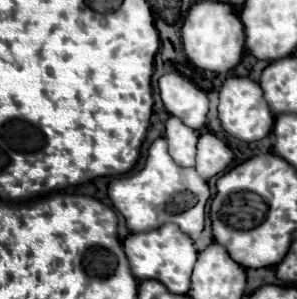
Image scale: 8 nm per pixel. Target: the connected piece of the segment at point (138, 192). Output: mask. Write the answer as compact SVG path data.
M156 138L148 148L148 158L142 170L122 174L108 184L108 198L114 208L124 216L130 232L148 232L166 222L176 224L184 234L200 234L206 222L206 202L210 188L206 180L194 170L178 166L166 148L164 138Z

